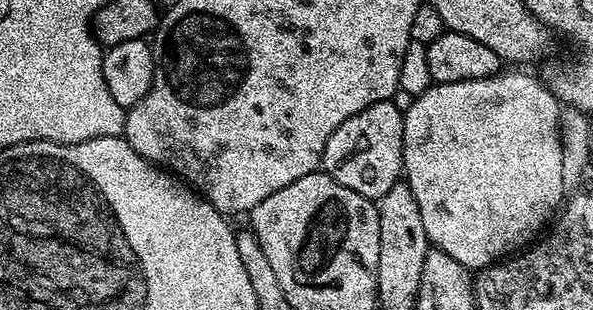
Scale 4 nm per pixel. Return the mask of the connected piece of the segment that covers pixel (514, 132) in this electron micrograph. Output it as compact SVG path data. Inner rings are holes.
M503 69L497 75L481 77L473 81L437 83L425 93L414 96L408 102L411 104L403 111L403 175L409 189L413 189L413 197L417 197L417 206L421 208L421 222L425 225L427 242L434 250L449 253L453 261L461 261L461 265L469 269L489 267L508 258L512 253L526 248L529 241L540 234L538 231L546 225L547 218L551 214L552 218L560 210L565 199L565 188L561 177L562 143L559 136L561 104L542 78L534 79L523 71L526 70Z

